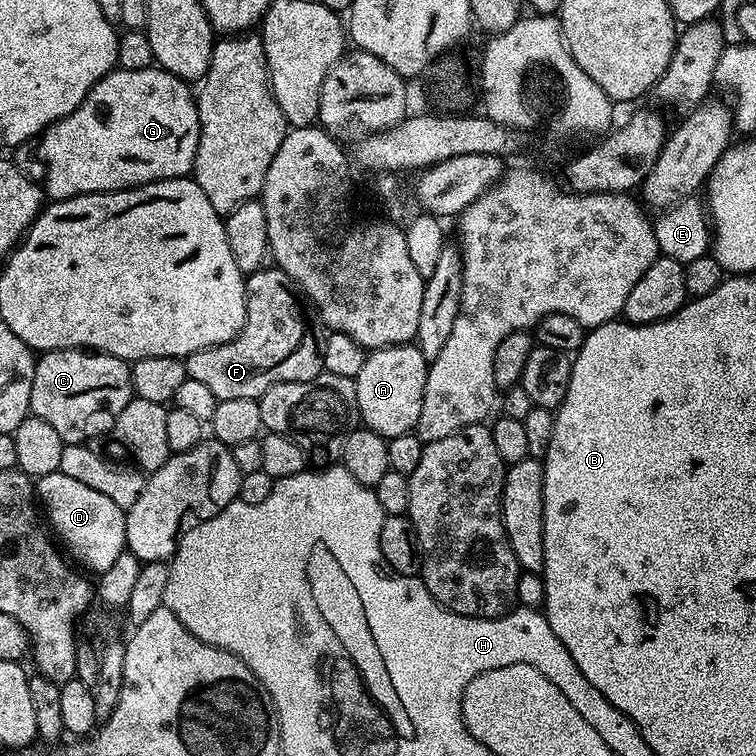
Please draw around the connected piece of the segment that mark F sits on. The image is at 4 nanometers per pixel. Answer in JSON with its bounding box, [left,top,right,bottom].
[186,266,322,399]

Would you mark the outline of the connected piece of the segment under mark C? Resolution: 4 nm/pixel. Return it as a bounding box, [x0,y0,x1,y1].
[30,348,133,444]

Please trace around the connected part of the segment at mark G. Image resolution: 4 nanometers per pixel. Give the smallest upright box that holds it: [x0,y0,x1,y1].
[38,66,200,201]

